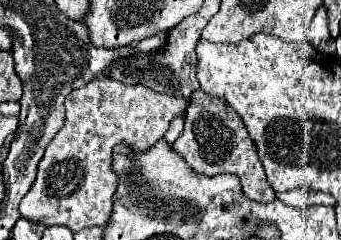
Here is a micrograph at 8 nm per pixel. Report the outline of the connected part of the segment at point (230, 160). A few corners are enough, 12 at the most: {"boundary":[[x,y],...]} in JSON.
{"boundary":[[191,95],[175,153],[197,175],[233,173],[243,195],[277,199],[241,117]]}

